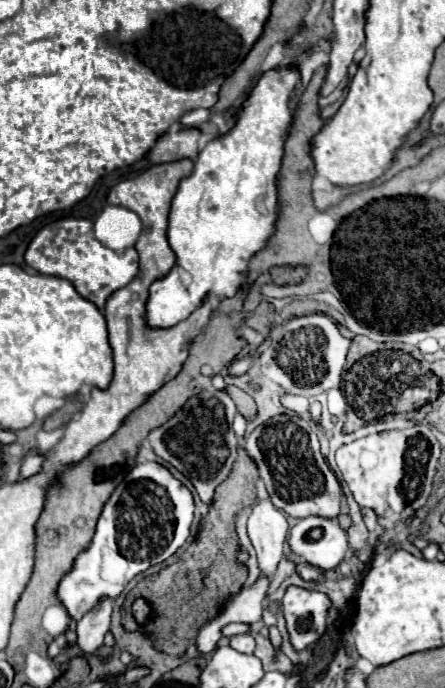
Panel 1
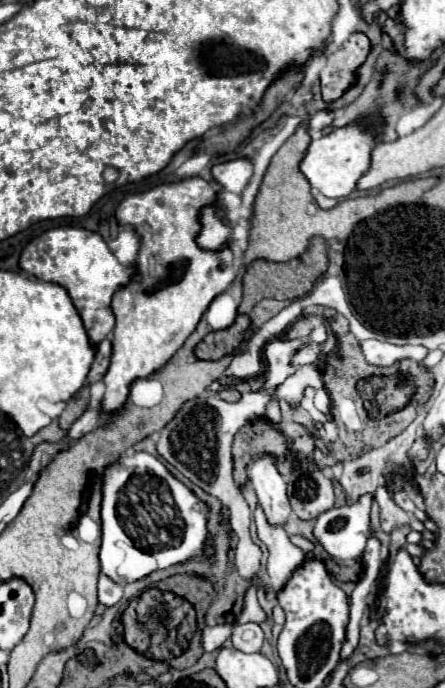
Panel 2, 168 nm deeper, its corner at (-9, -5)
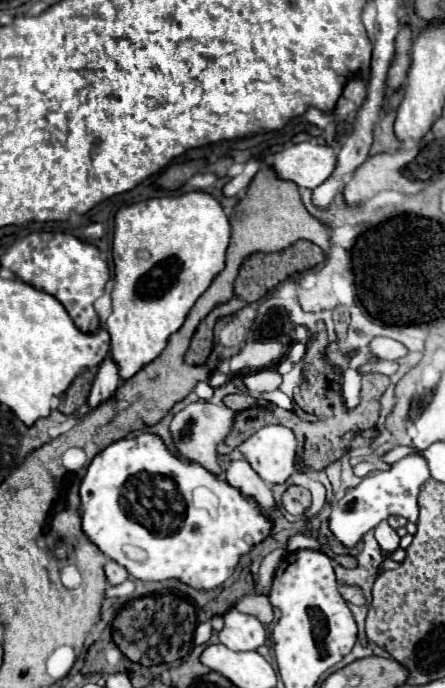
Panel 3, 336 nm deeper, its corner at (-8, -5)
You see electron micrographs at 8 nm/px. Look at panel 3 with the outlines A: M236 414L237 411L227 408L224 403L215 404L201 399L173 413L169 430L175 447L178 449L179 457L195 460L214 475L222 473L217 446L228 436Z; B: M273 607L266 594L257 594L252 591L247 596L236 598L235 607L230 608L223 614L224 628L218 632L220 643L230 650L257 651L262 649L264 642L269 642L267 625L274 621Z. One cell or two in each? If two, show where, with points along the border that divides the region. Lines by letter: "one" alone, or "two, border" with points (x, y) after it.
A: one
B: two, border (234, 607), (244, 613), (254, 615), (266, 626)

